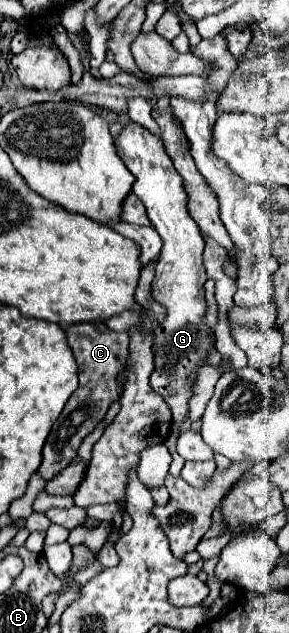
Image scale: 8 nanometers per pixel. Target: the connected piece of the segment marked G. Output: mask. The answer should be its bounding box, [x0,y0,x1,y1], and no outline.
[115,123,215,429]

